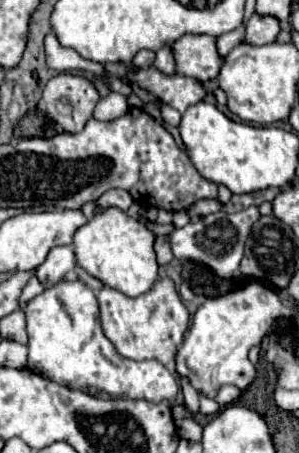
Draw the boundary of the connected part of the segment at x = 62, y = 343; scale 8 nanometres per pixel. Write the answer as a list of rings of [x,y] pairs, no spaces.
[[[59,282],[39,296],[27,308],[27,334],[29,334],[29,362],[27,368],[55,380],[73,390],[87,392],[97,398],[135,398],[177,404],[179,380],[157,360],[129,360],[123,358],[115,346],[103,336],[99,320],[99,302],[89,286],[83,282]]]

